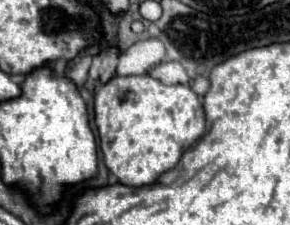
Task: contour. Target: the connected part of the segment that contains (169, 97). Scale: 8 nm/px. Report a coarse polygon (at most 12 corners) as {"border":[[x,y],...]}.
{"border":[[114,77],[94,97],[108,171],[156,183],[206,129],[188,85]]}

